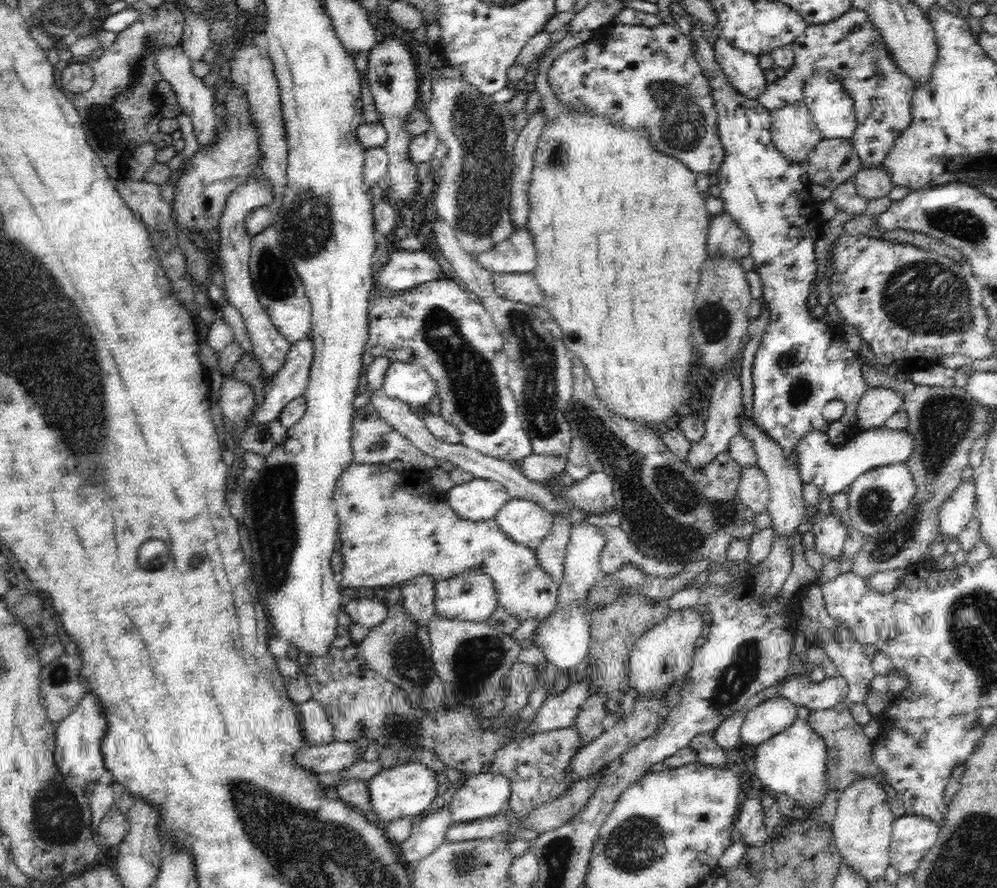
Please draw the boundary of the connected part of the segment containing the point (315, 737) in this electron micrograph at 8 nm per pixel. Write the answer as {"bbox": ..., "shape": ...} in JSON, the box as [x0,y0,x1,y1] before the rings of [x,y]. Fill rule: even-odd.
{"bbox":[296,699,334,746],"shape":[[[310,699],[296,706],[299,724],[301,725],[304,741],[312,746],[320,746],[334,742],[333,725],[326,714],[326,707],[317,700]]]}

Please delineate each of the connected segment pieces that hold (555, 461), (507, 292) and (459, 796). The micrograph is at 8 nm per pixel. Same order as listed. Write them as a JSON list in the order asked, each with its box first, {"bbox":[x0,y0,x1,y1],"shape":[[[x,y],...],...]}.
[{"bbox":[521,453,567,483],"shape":[[[532,453],[521,460],[521,473],[532,482],[542,483],[552,475],[557,475],[565,470],[567,455],[540,456]]]},{"bbox":[492,273,544,306],"shape":[[[492,273],[494,292],[512,302],[542,306],[544,295],[533,273]]]},{"bbox":[450,773,510,822],"shape":[[[500,773],[468,775],[450,802],[453,822],[470,822],[504,812],[510,795],[510,781]]]}]

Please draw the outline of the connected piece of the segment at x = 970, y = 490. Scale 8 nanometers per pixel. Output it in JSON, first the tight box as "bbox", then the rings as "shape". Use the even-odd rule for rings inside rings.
{"bbox":[938,479,976,538],"shape":[[[968,479],[952,491],[938,512],[938,532],[950,538],[958,536],[970,519],[975,517],[976,479]]]}

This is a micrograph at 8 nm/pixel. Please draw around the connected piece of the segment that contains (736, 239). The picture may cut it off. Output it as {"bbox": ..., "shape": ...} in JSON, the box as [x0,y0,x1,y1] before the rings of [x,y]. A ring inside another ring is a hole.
{"bbox":[707,210,751,259],"shape":[[[725,210],[711,218],[707,237],[708,256],[726,256],[742,259],[749,255],[751,242],[740,225]]]}

